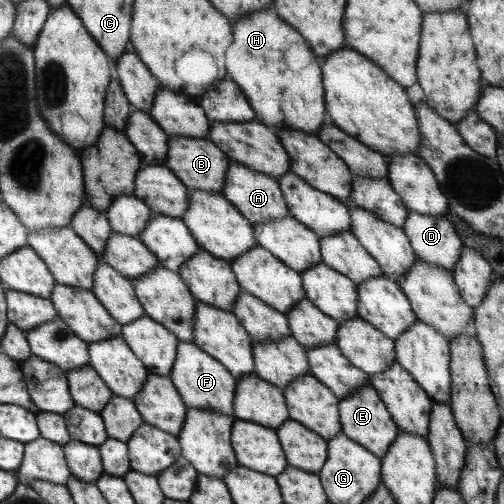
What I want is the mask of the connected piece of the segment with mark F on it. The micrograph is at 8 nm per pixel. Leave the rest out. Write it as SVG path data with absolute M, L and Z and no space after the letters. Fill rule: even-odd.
M178 341L169 378L186 408L198 408L234 417L232 404L237 380L225 370L220 362L205 354L197 348L197 345L192 342Z

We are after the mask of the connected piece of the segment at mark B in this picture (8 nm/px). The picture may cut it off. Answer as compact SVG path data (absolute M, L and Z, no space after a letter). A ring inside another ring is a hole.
M185 136L168 137L168 152L164 165L187 190L198 189L207 193L221 193L225 172L230 161L228 156L225 156L225 153L208 139Z

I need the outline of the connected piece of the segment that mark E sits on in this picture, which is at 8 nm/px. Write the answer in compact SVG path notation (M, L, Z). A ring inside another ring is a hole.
M370 385L362 386L355 392L350 392L343 400L338 402L339 422L341 433L349 440L359 443L367 452L381 459L399 433L397 425L391 420L383 401L377 391Z

